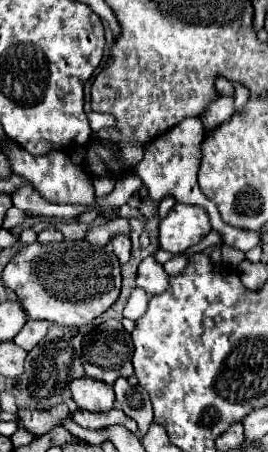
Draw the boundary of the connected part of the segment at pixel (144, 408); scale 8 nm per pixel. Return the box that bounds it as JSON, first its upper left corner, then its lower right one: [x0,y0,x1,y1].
[114,378,152,434]

